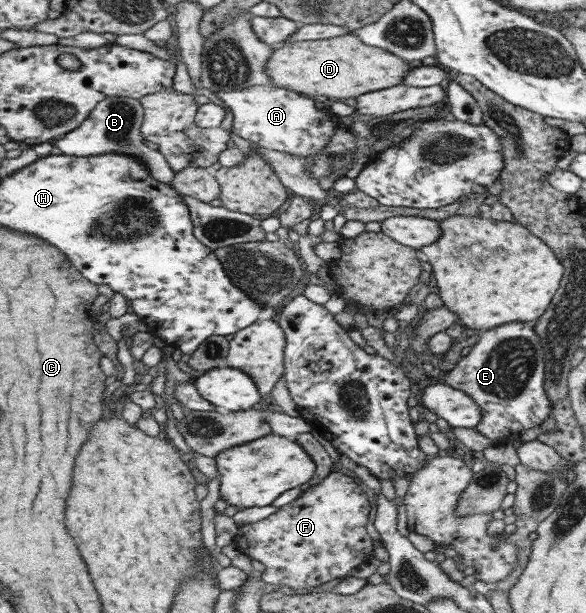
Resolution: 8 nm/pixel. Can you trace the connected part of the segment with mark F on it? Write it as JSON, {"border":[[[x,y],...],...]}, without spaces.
{"border":[[[330,472],[320,483],[308,487],[299,499],[258,522],[240,526],[234,544],[250,559],[265,565],[261,576],[263,581],[277,586],[289,585],[298,592],[304,592],[305,589],[315,588],[351,573],[374,556],[376,541],[367,531],[369,521],[371,499],[367,497],[363,486],[343,473]]]}

